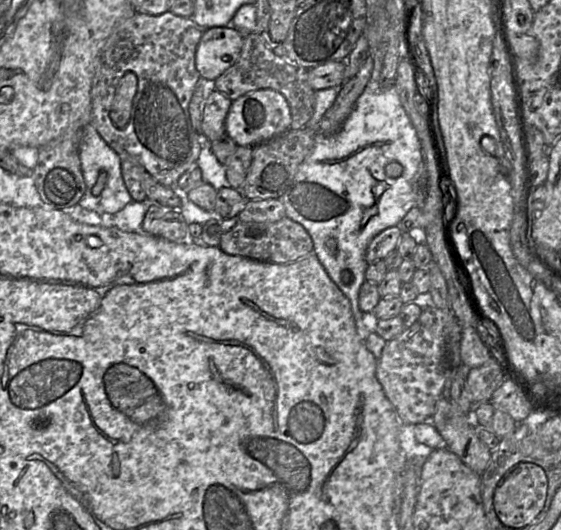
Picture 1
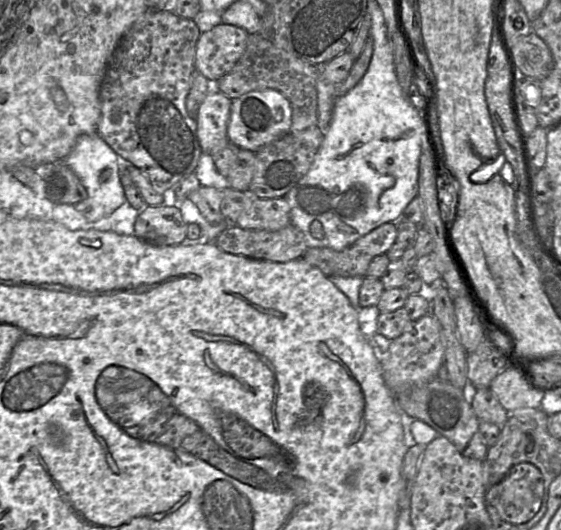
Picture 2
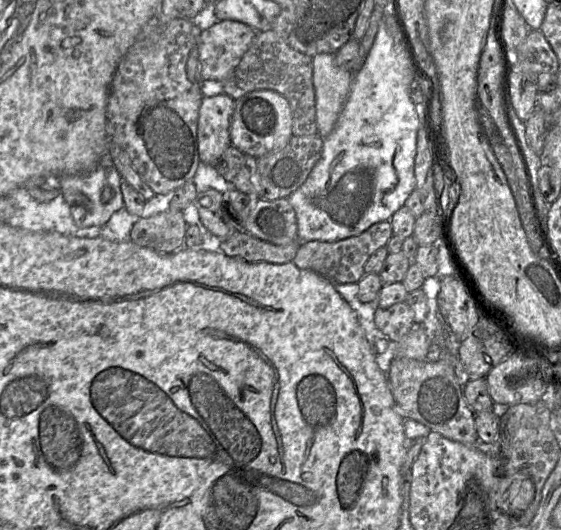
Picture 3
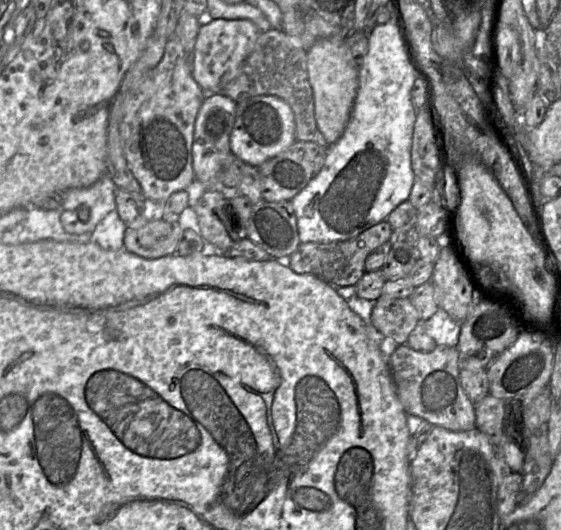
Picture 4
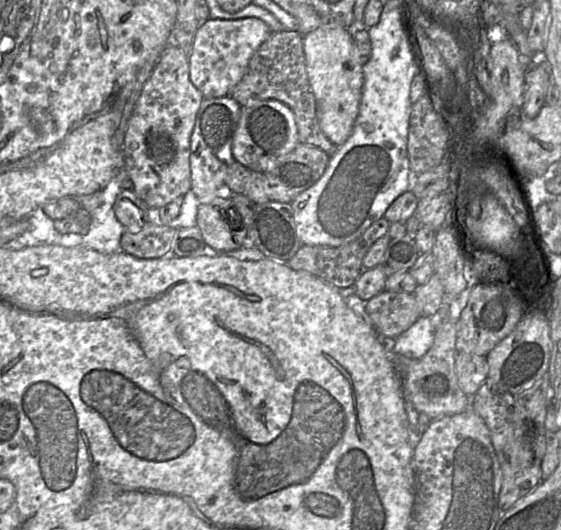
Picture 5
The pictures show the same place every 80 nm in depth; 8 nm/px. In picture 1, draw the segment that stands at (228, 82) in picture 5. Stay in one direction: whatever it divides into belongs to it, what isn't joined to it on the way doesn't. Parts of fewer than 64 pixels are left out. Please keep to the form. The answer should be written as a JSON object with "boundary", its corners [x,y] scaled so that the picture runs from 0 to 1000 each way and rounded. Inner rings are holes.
{"boundary":[[[415,49],[378,51],[362,60],[348,102],[358,147],[383,153],[424,111],[435,62]]]}

